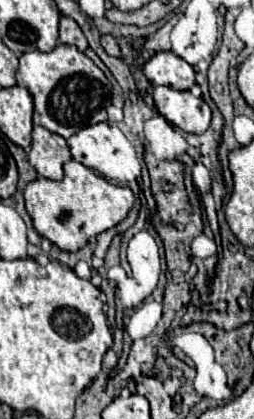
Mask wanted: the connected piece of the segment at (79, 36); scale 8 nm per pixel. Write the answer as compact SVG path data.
M63 16L61 24L59 24L59 42L61 44L73 44L77 46L79 52L85 52L89 48L85 34L81 32L81 28L77 26L77 22L73 18Z

